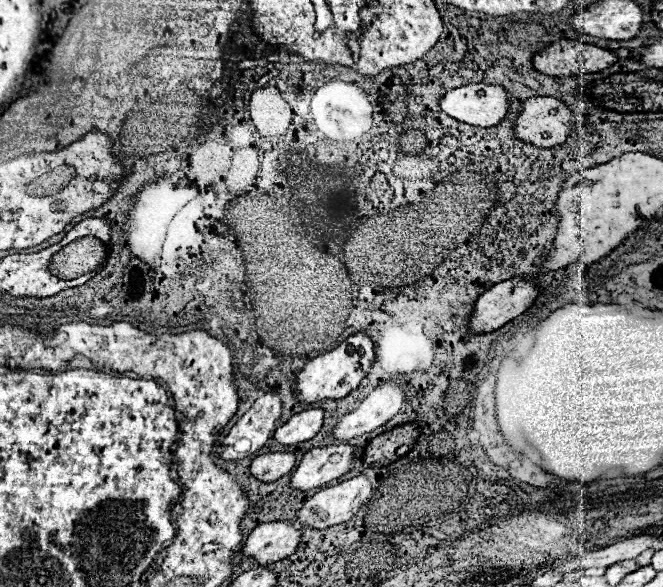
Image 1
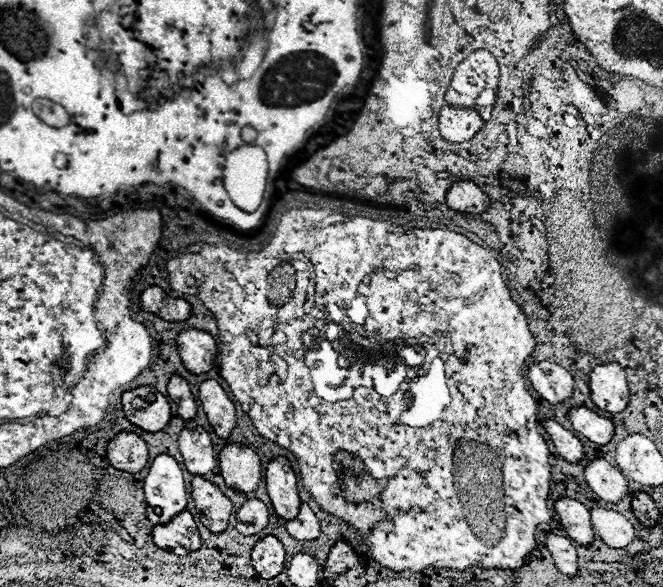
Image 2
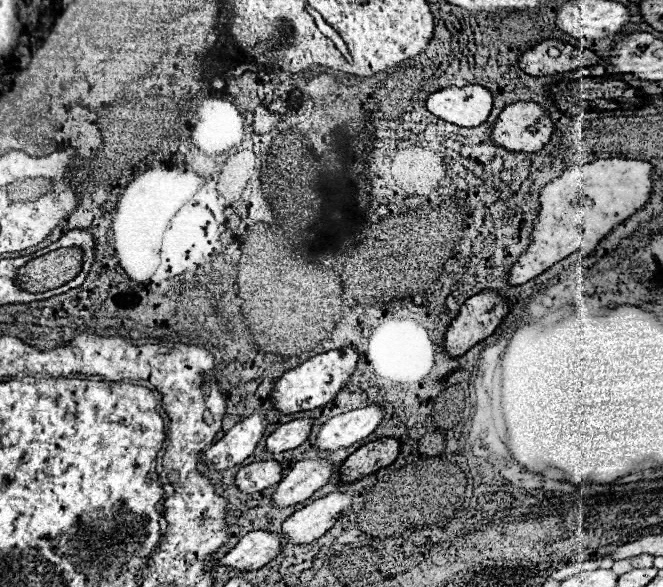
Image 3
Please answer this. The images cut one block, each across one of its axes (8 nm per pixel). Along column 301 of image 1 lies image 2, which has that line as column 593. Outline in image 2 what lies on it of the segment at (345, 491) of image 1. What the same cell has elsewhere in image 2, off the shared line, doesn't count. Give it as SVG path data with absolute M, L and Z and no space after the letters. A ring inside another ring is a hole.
M592 508L590 516L592 516L592 526L594 526L596 534L610 548L616 548L616 550L618 548L626 548L634 540L634 536L636 536L632 524L616 510Z

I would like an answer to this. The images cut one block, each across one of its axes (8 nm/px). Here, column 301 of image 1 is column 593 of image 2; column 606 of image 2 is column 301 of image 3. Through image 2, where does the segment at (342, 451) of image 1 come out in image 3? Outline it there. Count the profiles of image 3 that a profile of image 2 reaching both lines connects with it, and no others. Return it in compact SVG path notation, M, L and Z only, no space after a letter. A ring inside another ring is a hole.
M312 458L294 464L280 480L276 492L270 496L274 508L288 508L310 498L332 476L332 466L326 458Z

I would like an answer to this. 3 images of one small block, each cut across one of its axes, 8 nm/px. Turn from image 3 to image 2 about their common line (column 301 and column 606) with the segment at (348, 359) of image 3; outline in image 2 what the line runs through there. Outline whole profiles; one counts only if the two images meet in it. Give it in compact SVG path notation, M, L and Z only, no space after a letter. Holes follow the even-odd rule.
M616 362L596 366L590 374L590 398L600 410L622 412L630 402L624 368Z

